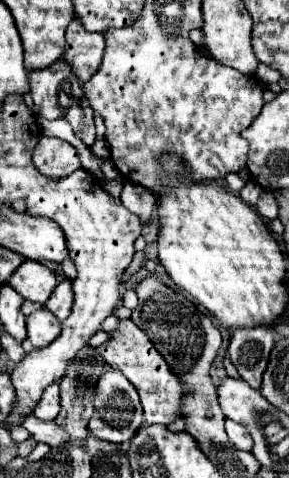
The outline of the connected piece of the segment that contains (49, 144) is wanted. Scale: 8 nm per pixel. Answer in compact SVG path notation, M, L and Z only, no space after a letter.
M41 136L39 144L35 146L33 164L43 176L53 180L65 178L67 174L73 174L77 168L81 168L77 150L69 142L49 136Z

